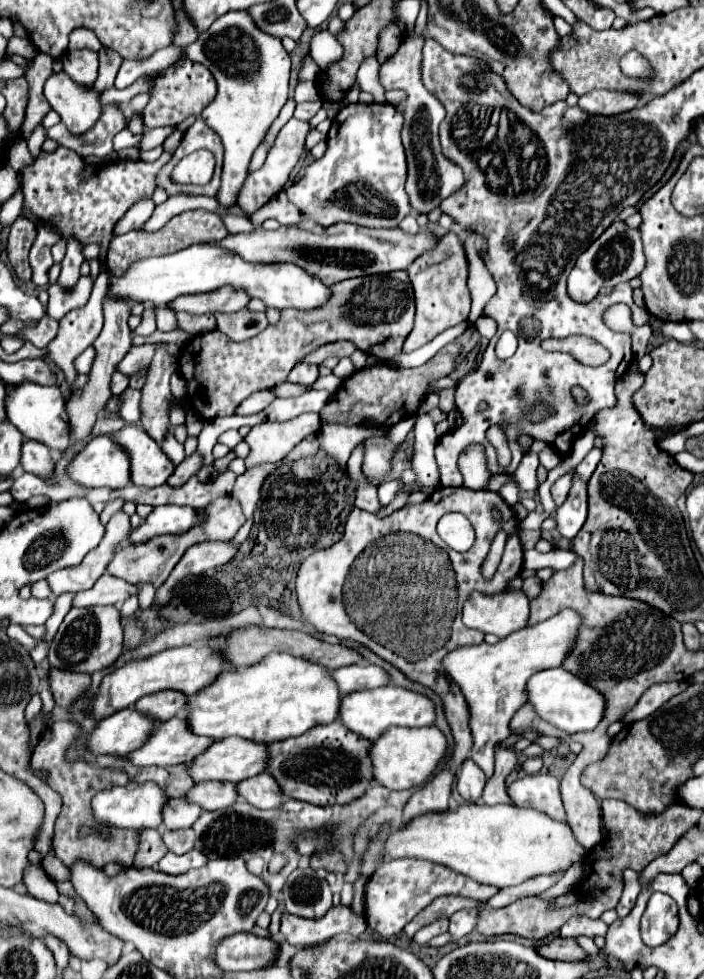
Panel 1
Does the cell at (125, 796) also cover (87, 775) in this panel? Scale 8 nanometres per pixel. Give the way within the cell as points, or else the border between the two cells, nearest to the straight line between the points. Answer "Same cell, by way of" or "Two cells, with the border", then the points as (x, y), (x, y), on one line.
Two cells, with the border (132, 780), (125, 786), (116, 784), (109, 788), (101, 789), (93, 797), (92, 812), (95, 819), (101, 825), (141, 830)

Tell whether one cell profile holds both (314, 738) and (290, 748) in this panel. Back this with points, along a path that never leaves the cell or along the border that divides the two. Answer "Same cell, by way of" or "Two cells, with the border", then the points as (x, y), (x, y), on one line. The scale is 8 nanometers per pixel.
Same cell, by way of (302, 745)

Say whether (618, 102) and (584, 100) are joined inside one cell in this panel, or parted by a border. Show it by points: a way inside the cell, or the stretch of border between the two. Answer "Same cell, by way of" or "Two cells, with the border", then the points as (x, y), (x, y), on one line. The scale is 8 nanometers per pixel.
Same cell, by way of (601, 111)

